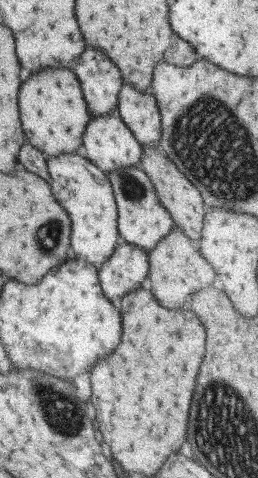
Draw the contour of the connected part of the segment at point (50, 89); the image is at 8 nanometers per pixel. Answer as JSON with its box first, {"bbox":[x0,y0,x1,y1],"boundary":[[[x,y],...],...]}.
{"bbox":[19,70,91,156],"boundary":[[[45,70],[31,74],[19,92],[21,122],[27,140],[49,156],[76,152],[83,144],[84,130],[91,119],[79,79],[71,70]]]}

